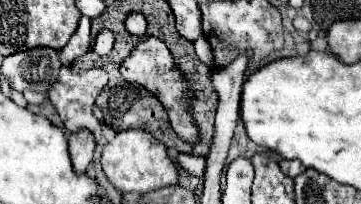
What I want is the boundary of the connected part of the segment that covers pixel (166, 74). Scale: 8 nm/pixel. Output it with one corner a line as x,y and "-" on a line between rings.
155,36
143,38
135,46
135,50
131,50
131,54
123,60
123,64
121,64
121,76
127,82
141,84
145,90
149,90
151,94
155,94
163,102
163,106
169,112
171,126
179,134
179,138
183,138
185,142
197,142
199,134
197,134
197,130
193,126
193,120
191,120
191,116
187,112
187,108
189,108
189,104
187,104
189,98
187,98
187,92
185,92
187,90
187,78
181,76
181,72
177,70
175,62
173,62
173,56
169,54
167,46
159,38
155,38

